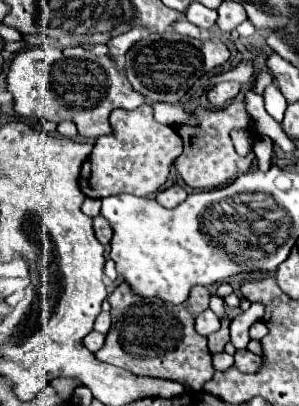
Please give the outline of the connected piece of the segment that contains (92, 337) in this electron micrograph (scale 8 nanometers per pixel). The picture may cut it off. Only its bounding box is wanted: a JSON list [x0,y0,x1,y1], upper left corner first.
[83,332,105,352]

